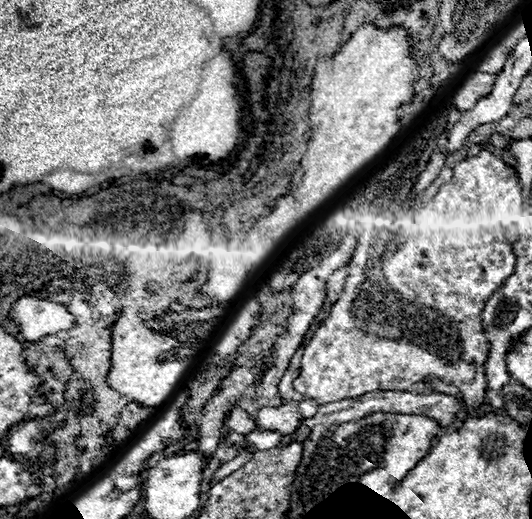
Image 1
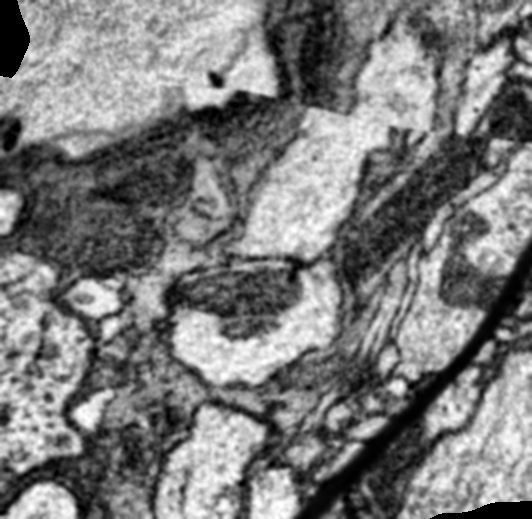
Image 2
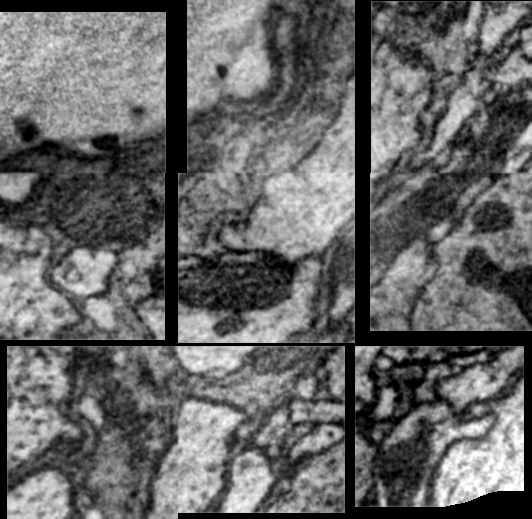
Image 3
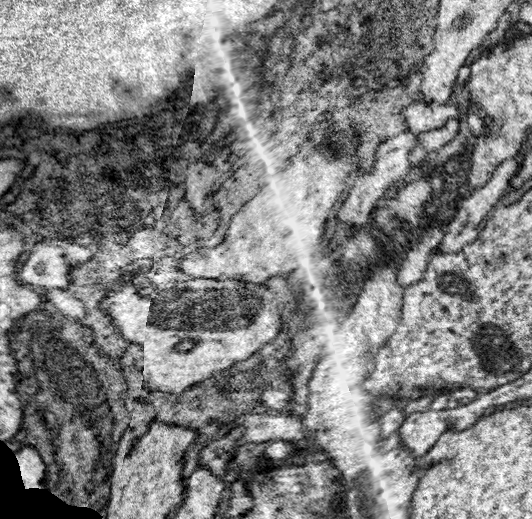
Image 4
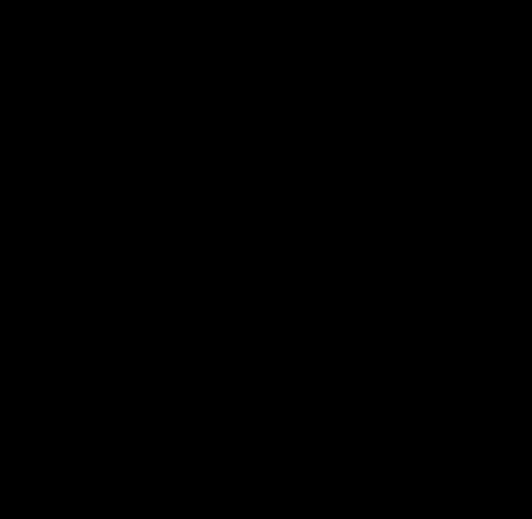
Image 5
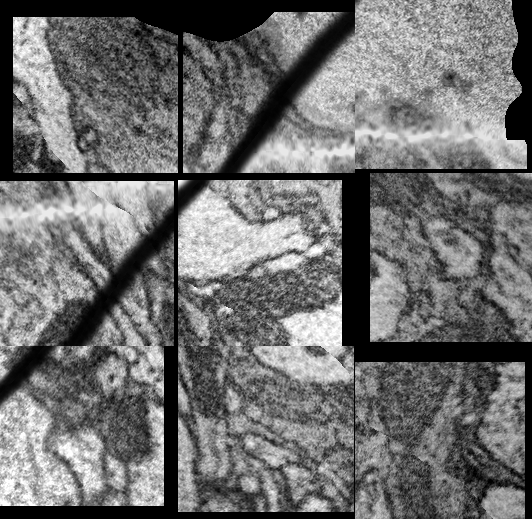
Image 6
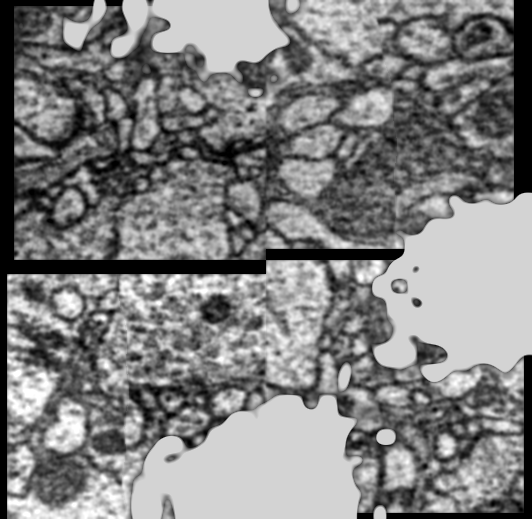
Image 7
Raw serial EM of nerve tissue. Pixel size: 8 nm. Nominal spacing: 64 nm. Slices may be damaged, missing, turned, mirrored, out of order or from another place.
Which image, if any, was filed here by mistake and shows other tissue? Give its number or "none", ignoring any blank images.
7

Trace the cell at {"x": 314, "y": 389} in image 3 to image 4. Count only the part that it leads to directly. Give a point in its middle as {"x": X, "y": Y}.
{"x": 276, "y": 399}

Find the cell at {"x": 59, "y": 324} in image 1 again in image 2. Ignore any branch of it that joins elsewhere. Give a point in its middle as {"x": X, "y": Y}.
{"x": 95, "y": 298}

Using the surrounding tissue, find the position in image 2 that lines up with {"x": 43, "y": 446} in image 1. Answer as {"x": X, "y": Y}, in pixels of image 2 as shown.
{"x": 111, "y": 414}

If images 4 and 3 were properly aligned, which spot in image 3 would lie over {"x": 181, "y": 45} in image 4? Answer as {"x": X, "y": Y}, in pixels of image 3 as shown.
{"x": 221, "y": 60}

